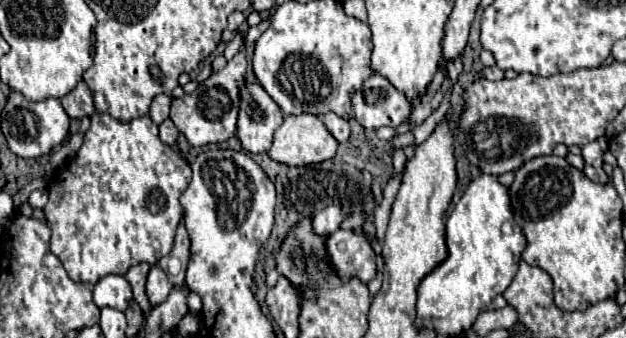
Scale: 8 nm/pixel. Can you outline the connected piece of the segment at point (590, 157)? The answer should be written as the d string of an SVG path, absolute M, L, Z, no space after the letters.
M601 137L601 139L593 141L593 143L587 143L583 147L583 159L585 159L585 163L593 165L595 169L599 169L603 165L603 159L601 159L603 149L607 149L607 139L605 137Z

